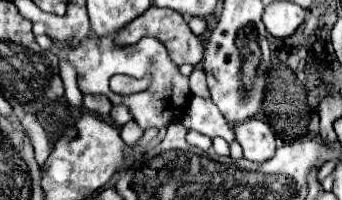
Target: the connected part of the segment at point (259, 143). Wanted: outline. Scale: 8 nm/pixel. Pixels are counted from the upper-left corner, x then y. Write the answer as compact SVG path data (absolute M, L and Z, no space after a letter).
M251 118L233 126L237 142L243 146L243 156L253 162L269 160L275 154L275 134L263 120Z

